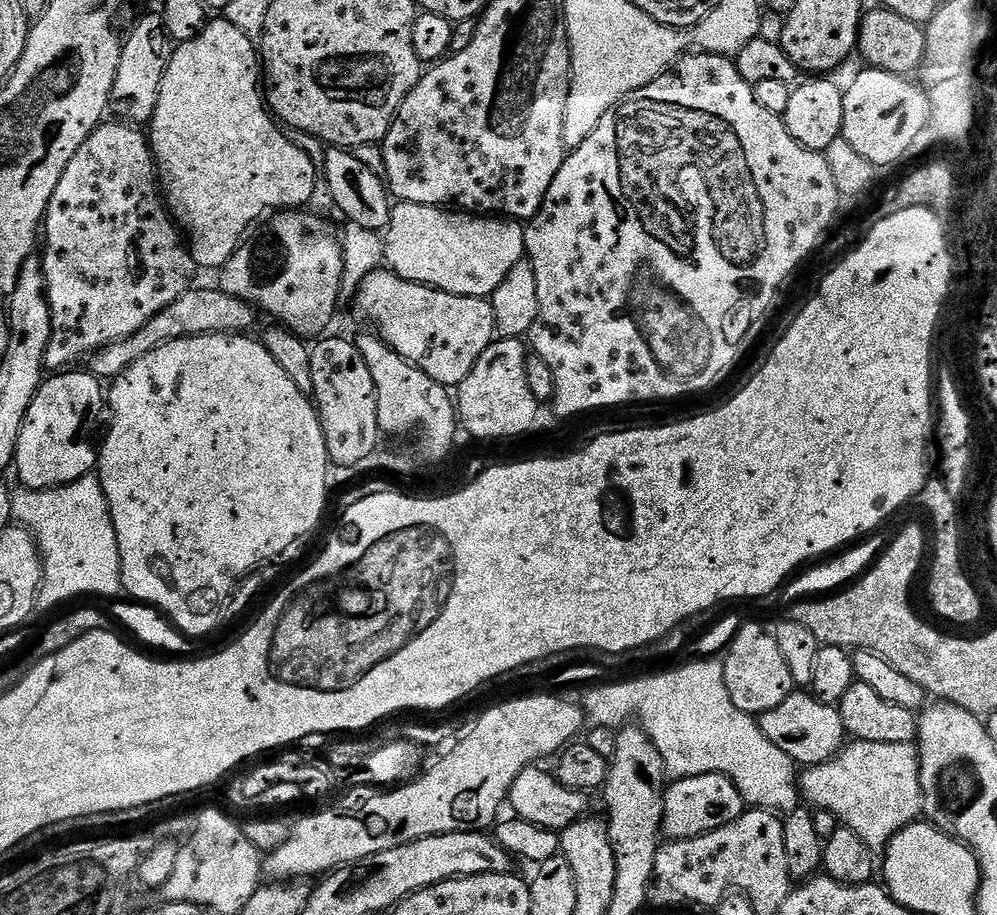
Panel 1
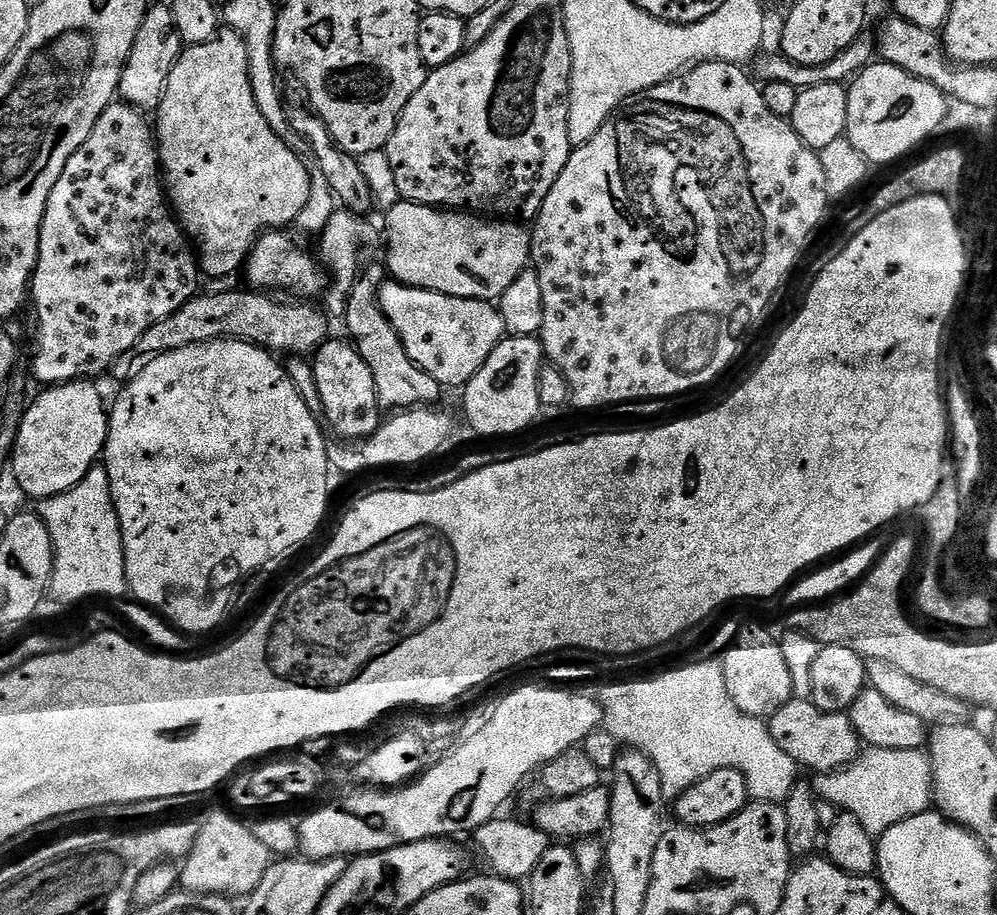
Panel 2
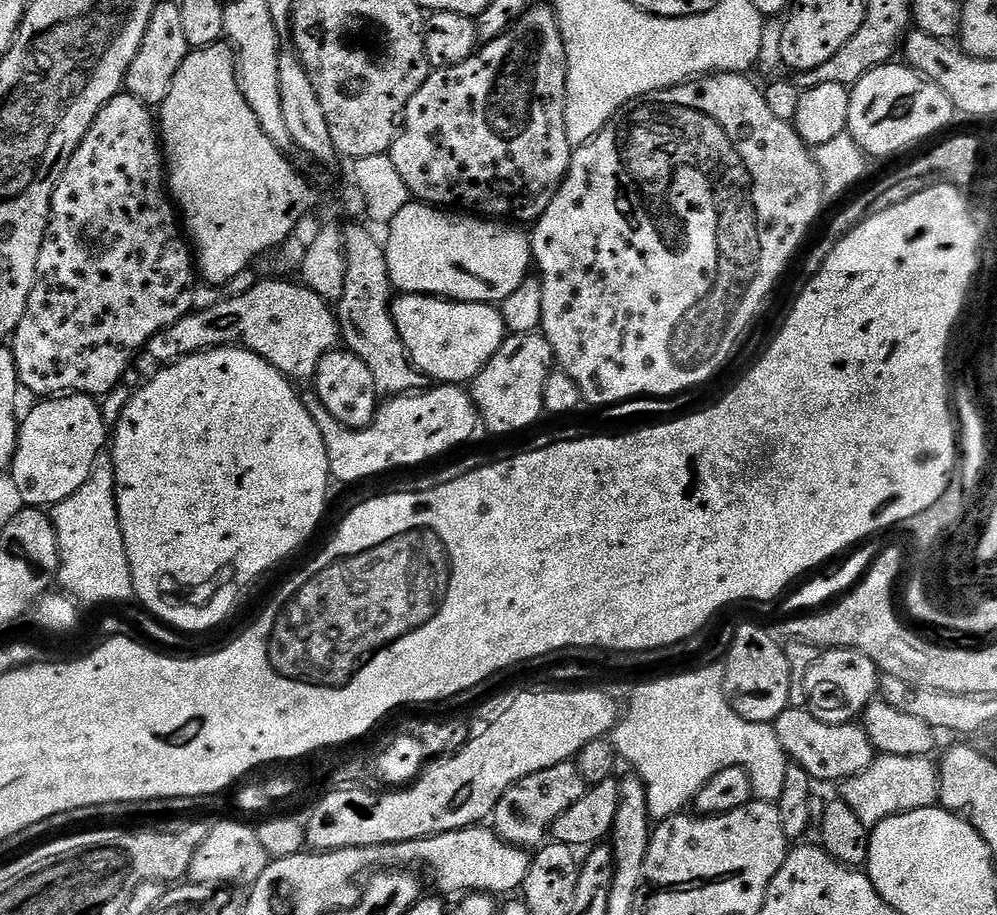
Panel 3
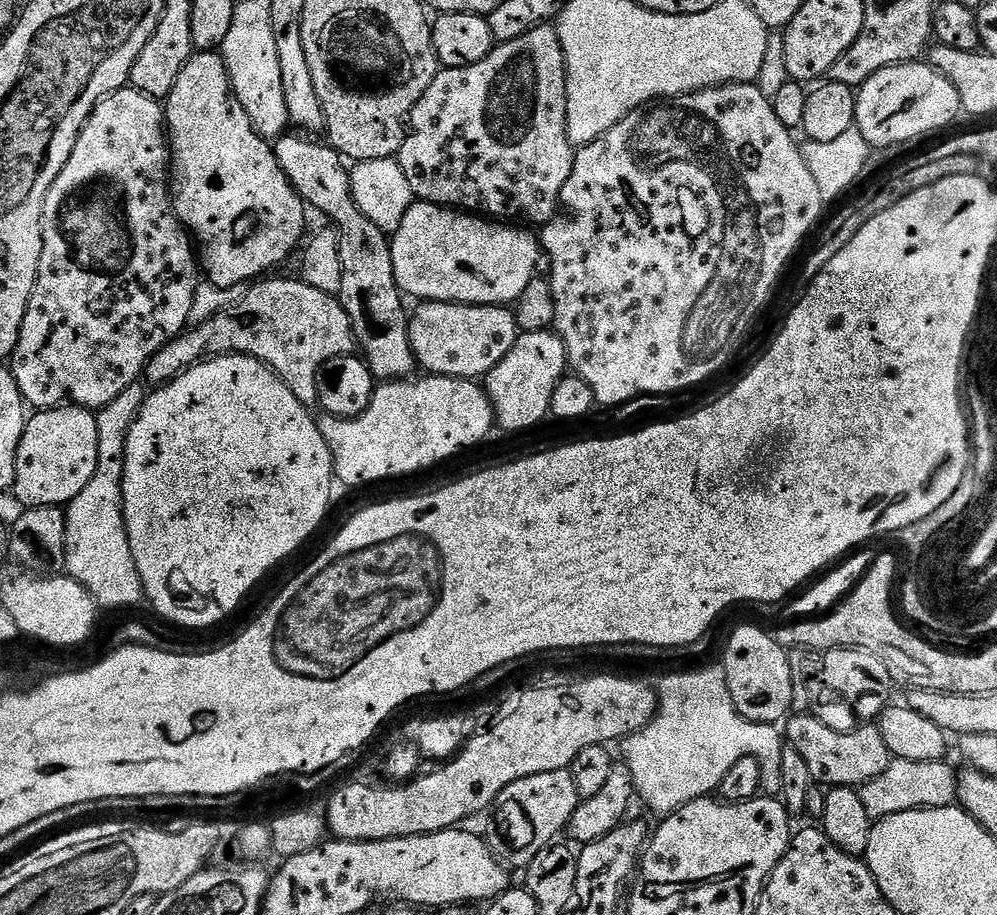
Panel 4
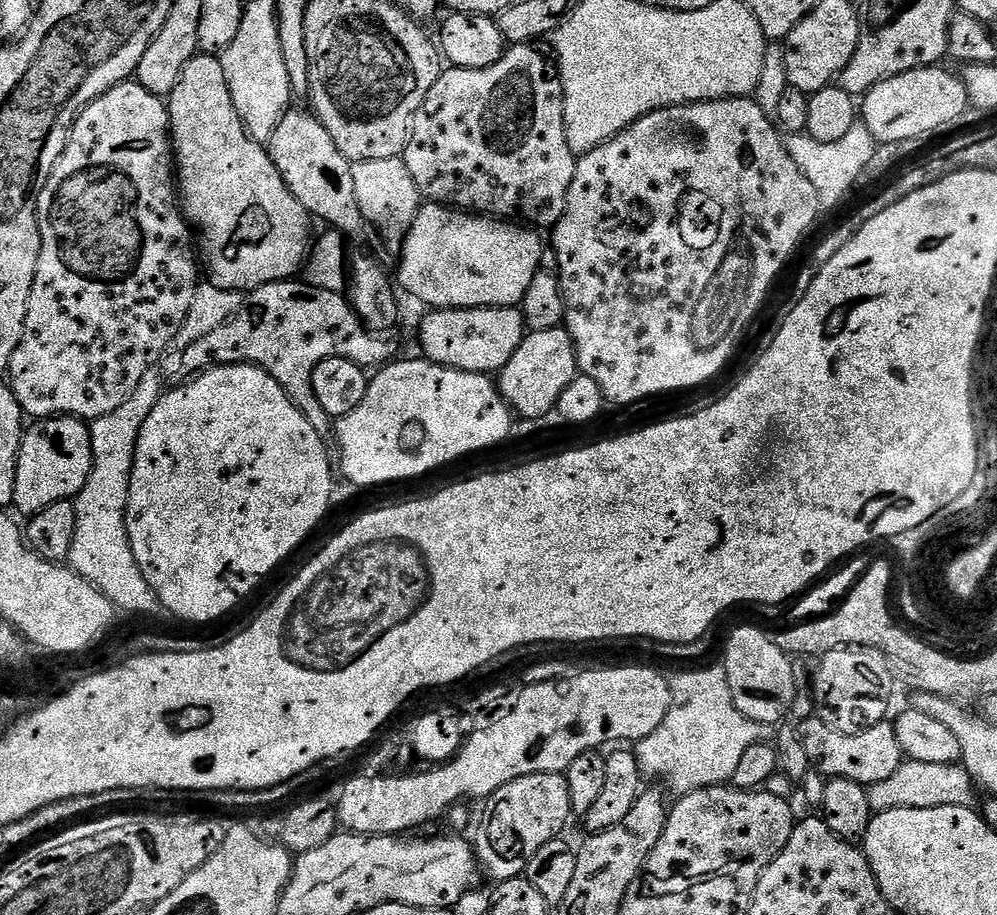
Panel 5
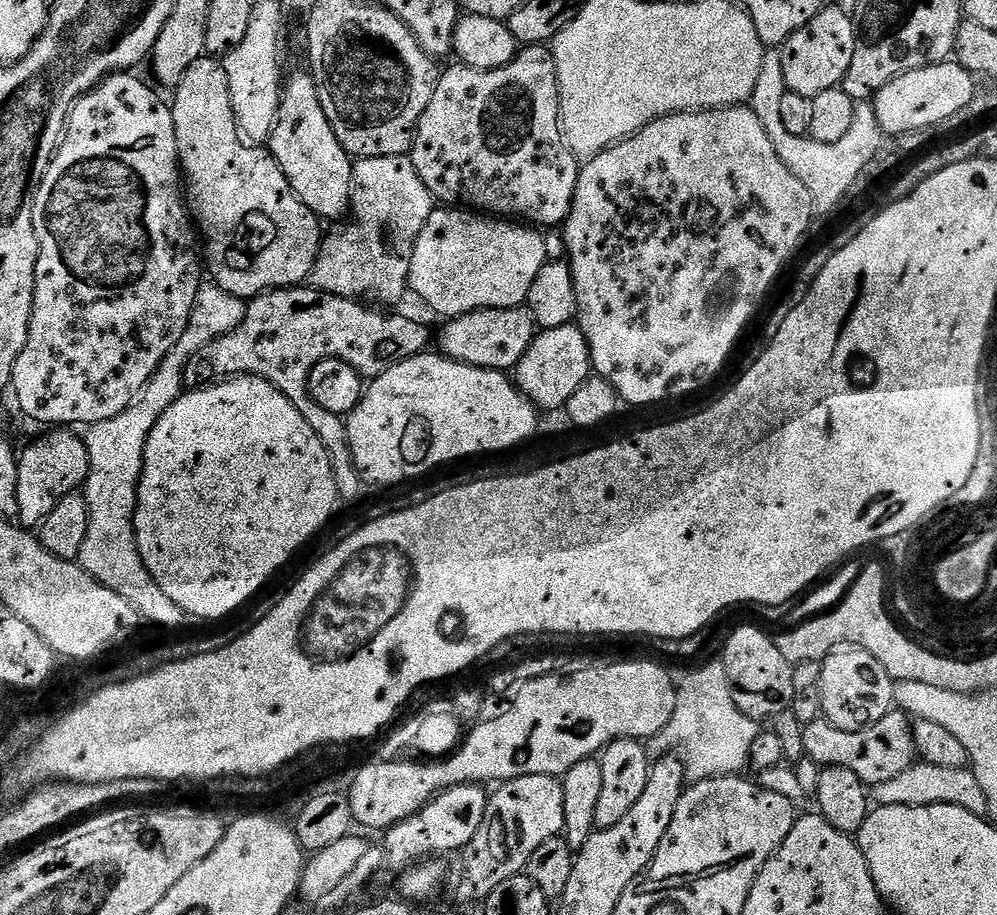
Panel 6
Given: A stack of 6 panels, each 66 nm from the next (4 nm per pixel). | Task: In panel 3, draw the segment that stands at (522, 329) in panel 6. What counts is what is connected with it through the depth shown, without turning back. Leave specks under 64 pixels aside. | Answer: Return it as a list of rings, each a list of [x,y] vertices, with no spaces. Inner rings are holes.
[[[397,295],[392,301],[392,317],[395,318],[398,332],[408,351],[408,357],[412,359],[412,365],[418,369],[421,376],[437,385],[464,386],[475,380],[476,375],[486,366],[486,362],[490,362],[490,358],[498,354],[498,350],[509,335],[499,307],[491,304],[475,304],[465,300],[449,300],[442,296]]]

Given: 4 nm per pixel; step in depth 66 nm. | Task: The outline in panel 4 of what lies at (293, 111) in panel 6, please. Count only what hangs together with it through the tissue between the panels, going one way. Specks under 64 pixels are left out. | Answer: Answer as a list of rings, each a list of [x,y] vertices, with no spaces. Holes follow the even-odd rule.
[[[304,134],[281,136],[274,144],[278,166],[282,166],[286,178],[301,200],[311,207],[313,204],[322,215],[329,216],[340,227],[341,288],[338,299],[352,320],[359,351],[363,359],[368,361],[373,377],[380,382],[411,377],[418,365],[408,333],[410,312],[404,309],[406,300],[394,278],[389,237],[378,226],[374,226],[366,214],[362,214],[352,193],[349,165],[340,153],[331,144],[319,144],[316,140],[319,139]]]

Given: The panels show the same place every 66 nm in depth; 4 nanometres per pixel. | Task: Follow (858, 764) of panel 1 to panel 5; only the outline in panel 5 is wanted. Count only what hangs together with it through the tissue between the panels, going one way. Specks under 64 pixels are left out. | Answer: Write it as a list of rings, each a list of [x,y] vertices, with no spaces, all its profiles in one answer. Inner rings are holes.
[[[905,759],[904,763],[890,774],[890,778],[871,785],[868,797],[873,813],[902,810],[903,808],[937,808],[938,806],[962,806],[971,808],[977,802],[977,785],[963,763],[941,764]]]

